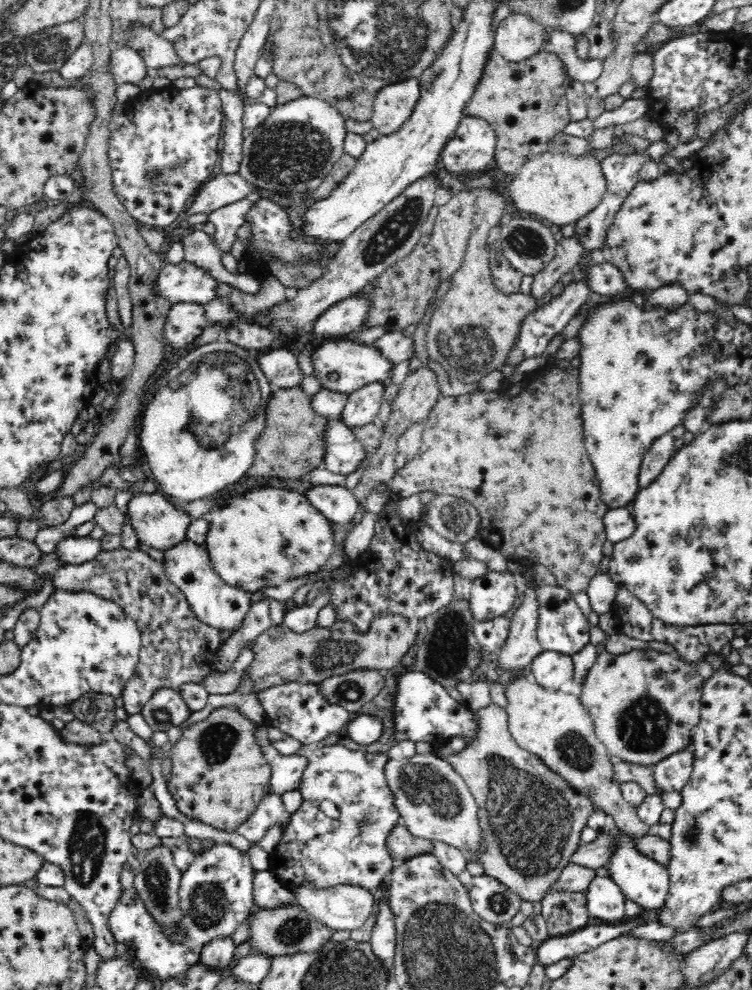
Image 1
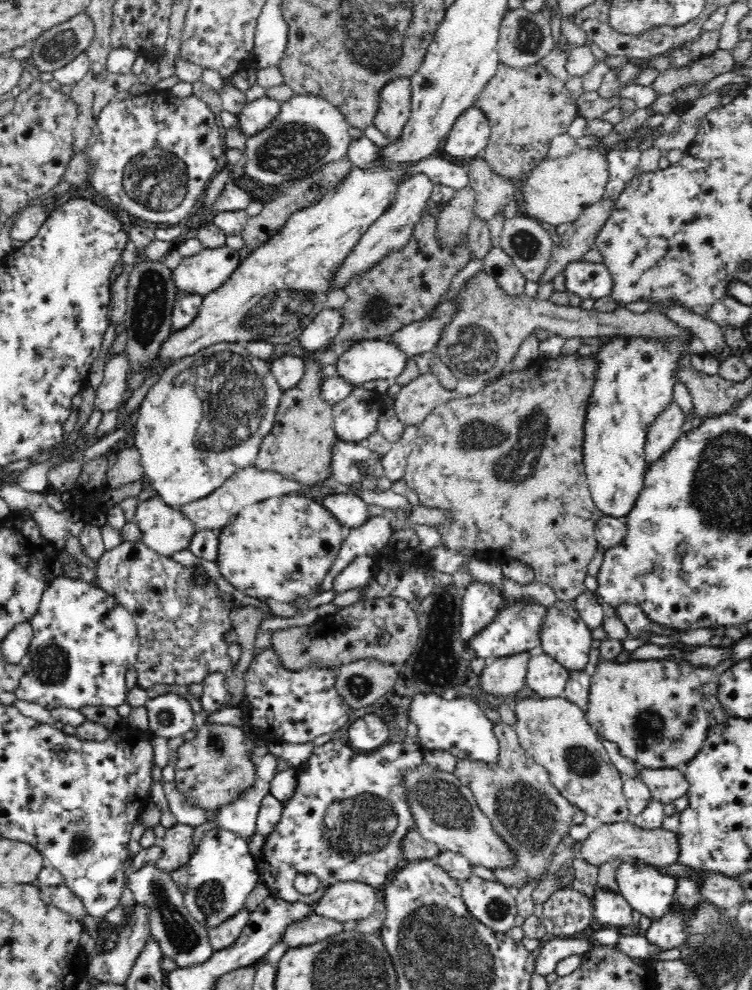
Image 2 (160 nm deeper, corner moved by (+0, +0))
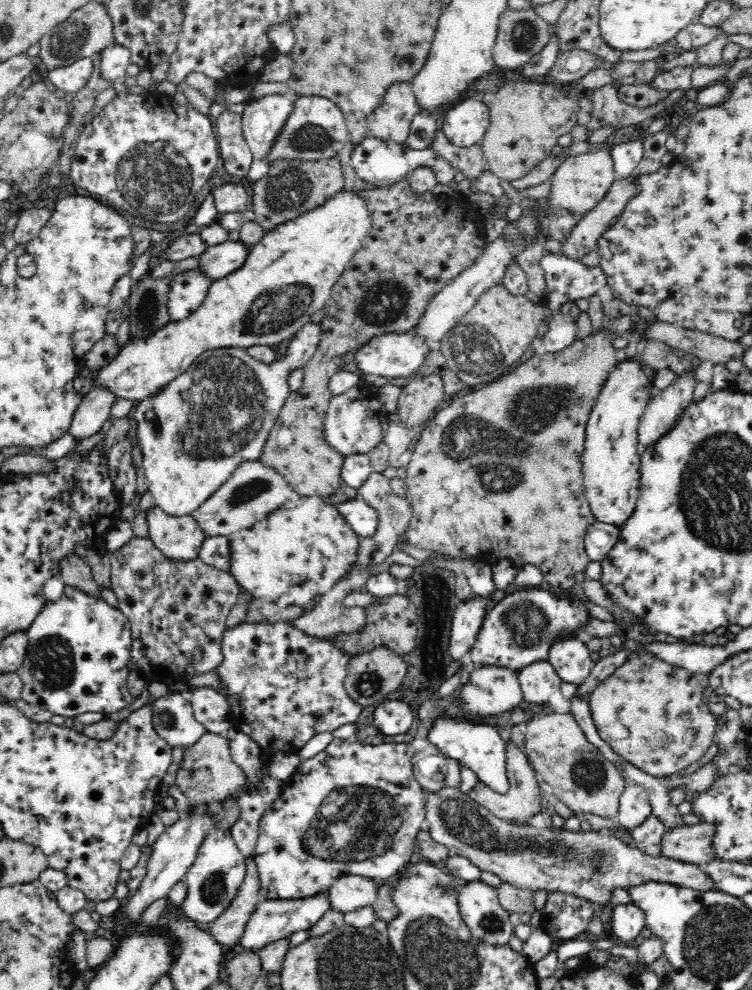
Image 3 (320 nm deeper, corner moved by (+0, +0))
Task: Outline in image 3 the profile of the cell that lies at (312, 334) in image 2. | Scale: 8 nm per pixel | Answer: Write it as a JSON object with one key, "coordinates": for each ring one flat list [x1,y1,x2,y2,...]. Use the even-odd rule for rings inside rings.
{"coordinates":[[306,323,290,339,286,354,270,364,255,360,242,348,208,350,194,360,188,371,180,374,170,385,162,387,158,394,137,402,134,410,134,420,138,426,136,440,142,448,141,467,152,494,151,506,175,517,191,515,230,479,240,464,258,461,269,431,292,392,288,384,290,374,308,364,317,352,320,338,320,325]]}

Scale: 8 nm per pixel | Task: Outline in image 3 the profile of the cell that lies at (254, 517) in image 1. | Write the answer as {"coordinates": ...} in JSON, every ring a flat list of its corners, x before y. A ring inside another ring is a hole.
{"coordinates":[[300,497,296,502,288,500,260,522,249,529,238,531,230,536,231,569,230,574,238,581,245,592,254,599,273,602,285,608,305,606,316,596,326,594,357,560,359,536,346,522,336,506,322,497]]}

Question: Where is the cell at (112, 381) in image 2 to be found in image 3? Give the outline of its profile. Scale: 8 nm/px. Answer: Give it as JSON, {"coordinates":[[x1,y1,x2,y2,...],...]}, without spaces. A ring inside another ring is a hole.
{"coordinates":[[104,387,92,388,74,412,68,434,76,440,96,434,106,419,111,419,111,406,117,399]]}

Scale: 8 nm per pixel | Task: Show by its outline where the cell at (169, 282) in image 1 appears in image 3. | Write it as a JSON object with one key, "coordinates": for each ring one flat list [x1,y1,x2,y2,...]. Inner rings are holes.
{"coordinates":[[231,239,209,246,208,250,199,257,199,269,212,280,224,278,243,265,250,248,250,245,241,240]]}

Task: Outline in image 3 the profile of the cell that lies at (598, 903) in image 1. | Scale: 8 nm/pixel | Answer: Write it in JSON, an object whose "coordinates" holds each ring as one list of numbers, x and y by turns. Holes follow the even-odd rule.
{"coordinates":[[633,902,615,906,612,910,611,922,612,938,624,945,635,940,642,930,647,928,643,910,640,910]]}

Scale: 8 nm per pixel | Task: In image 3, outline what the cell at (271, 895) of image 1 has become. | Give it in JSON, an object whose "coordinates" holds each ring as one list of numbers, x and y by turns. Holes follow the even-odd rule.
{"coordinates":[[328,891,320,892,308,898,290,900,260,899,235,949,257,952,264,946,271,944,271,942,276,942,280,938,286,938,286,936,290,936,294,932,309,930,330,909,331,904,328,898]]}

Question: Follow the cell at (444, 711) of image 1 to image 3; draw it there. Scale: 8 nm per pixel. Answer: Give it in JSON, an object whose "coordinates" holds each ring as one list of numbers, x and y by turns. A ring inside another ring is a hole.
{"coordinates":[[450,716,438,718,429,730,428,740,436,745,442,754,457,760,461,767,475,772,478,782,498,794,506,794,510,788,507,773,506,743,500,737,497,727,474,723,466,717]]}

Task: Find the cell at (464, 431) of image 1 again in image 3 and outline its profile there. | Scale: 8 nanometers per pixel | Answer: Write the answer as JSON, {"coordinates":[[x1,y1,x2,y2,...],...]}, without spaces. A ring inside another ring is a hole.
{"coordinates":[[604,314,602,322,604,328,600,332,591,333,585,338,576,340,570,347,561,352,548,353,543,350,534,355,528,355,524,359,524,364,510,372,502,379,492,383,487,383,485,387,473,389,471,393,462,398,452,400,443,405,422,427,421,436,413,448,412,457,407,468,406,484,407,498,411,503,412,518,410,518,405,540,413,544,416,548,428,549,447,556,458,559,468,559,468,556,476,554,492,554,496,558,507,558,516,564,516,556,522,556,522,560,536,565,543,574,543,581,548,586,554,586,558,590,570,590,574,586,574,576,584,573,586,566,591,561,584,548,584,538,586,530,590,524,596,522,594,514,590,510,590,505,586,500,584,492,584,481,581,454,584,450,585,434,590,412,594,404,598,402,602,387,605,385,610,372,616,368,620,362,620,353,614,348,613,335,616,334,608,329,608,321,612,320]]}

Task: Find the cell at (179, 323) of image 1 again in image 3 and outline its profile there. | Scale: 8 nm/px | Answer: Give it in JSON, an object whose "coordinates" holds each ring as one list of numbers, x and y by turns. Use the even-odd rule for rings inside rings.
{"coordinates":[[199,268,173,274,167,294,170,320,178,322,188,318,204,302,212,281]]}

